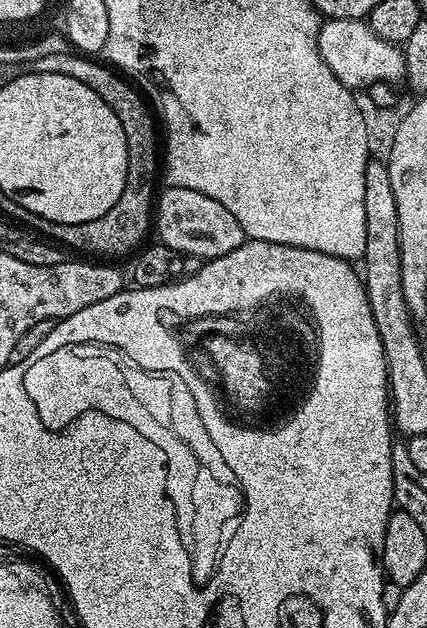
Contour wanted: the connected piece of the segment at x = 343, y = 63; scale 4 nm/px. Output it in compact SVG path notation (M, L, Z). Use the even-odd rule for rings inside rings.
M322 20L317 50L323 63L335 71L335 79L354 91L365 91L369 85L380 81L397 83L397 80L400 82L405 76L404 52L389 41L379 39L379 35L375 35L375 31L371 31L364 20Z

